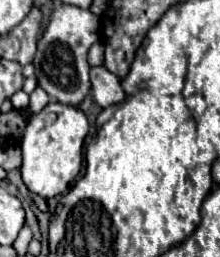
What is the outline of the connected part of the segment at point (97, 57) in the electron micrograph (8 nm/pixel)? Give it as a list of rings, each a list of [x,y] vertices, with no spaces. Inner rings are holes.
[[[96,42],[88,52],[88,63],[91,67],[103,65],[104,62],[104,45]]]

